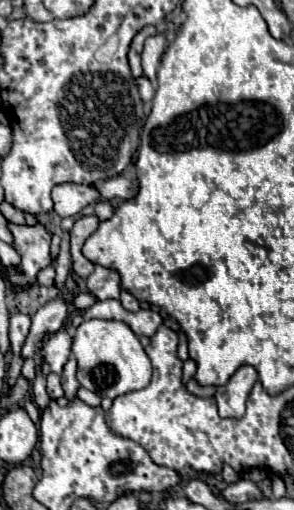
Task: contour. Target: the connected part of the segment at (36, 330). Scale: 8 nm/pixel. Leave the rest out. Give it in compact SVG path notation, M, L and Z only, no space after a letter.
M57 297L53 301L47 301L35 315L31 323L31 333L23 345L23 359L35 357L35 345L37 341L43 341L43 337L59 331L65 325L67 319L67 301L65 297Z

